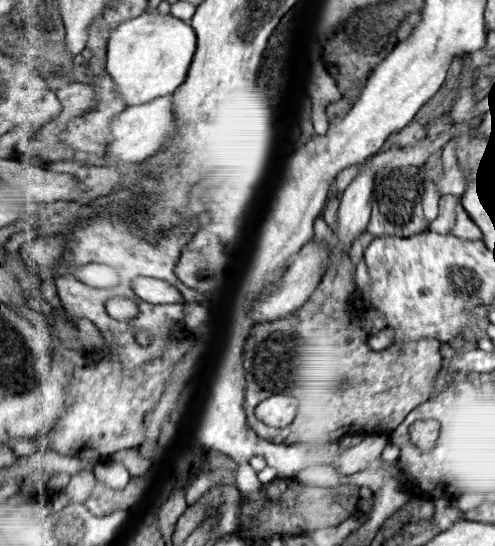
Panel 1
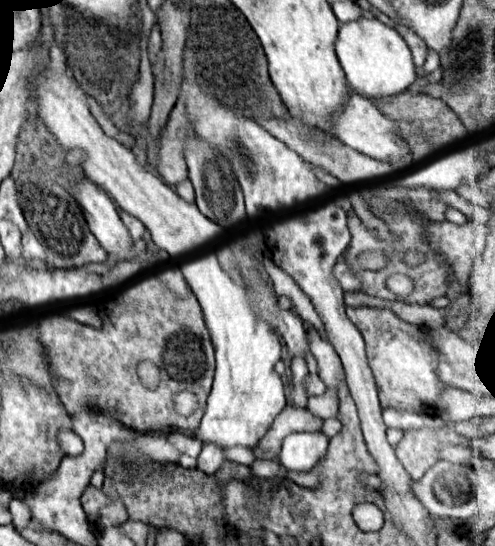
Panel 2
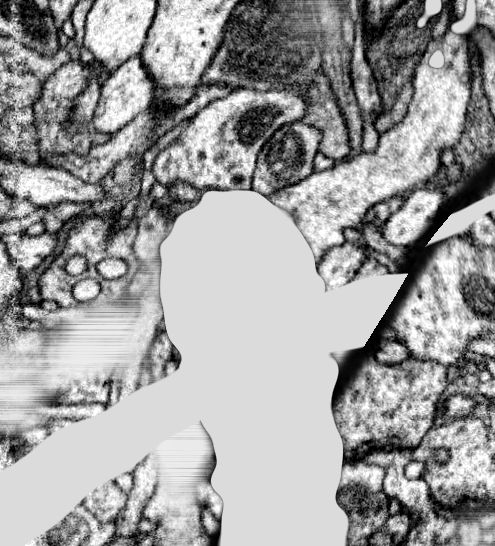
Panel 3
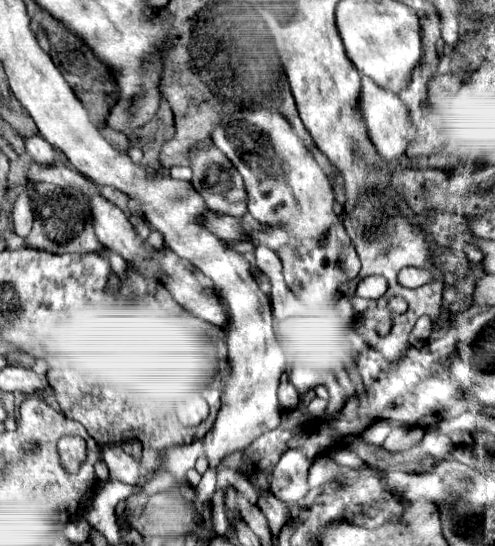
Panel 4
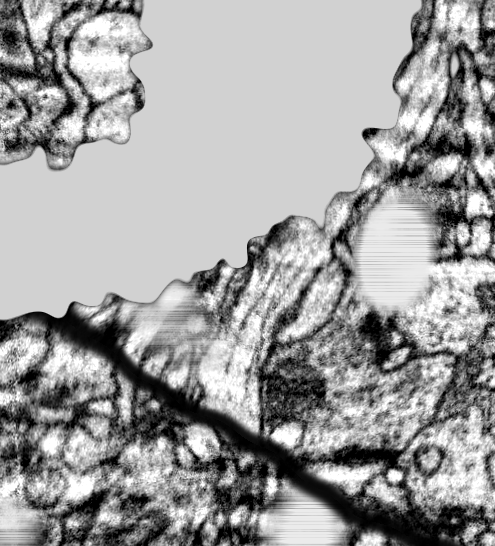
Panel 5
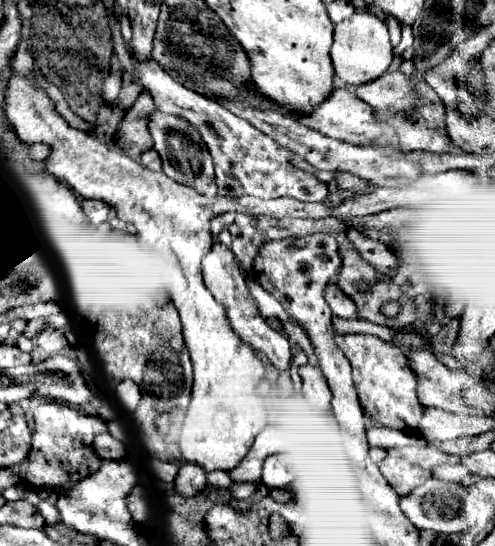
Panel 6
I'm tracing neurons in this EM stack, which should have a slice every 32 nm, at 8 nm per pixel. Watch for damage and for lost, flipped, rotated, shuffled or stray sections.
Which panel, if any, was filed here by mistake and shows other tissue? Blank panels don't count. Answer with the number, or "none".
none

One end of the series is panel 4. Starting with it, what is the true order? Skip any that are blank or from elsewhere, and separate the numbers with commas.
4, 1, 5, 3, 2, 6

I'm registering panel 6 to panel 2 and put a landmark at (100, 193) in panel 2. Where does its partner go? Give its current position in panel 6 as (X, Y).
(59, 187)

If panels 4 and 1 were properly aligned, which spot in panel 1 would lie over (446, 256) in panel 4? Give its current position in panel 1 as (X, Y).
(44, 247)

